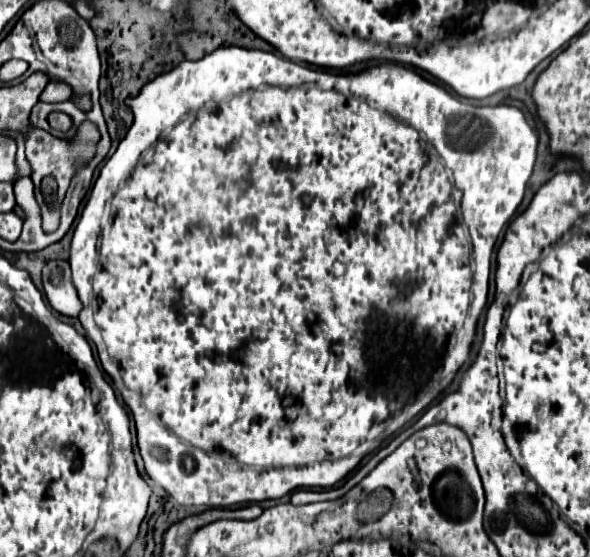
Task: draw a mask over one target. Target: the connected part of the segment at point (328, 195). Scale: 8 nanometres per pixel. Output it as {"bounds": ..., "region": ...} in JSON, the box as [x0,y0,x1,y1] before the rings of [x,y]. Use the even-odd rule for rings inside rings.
{"bounds":[70,46,539,508],"region":[[[228,46],[228,48],[214,50],[212,54],[204,56],[202,60],[182,62],[174,70],[170,70],[166,74],[160,74],[158,78],[148,82],[136,98],[130,100],[130,108],[134,112],[134,124],[128,130],[126,138],[120,142],[118,150],[108,158],[108,162],[100,170],[100,176],[98,176],[98,180],[92,188],[92,196],[88,198],[86,208],[84,208],[84,212],[82,212],[78,224],[76,224],[76,230],[74,230],[74,238],[72,238],[72,246],[70,246],[70,266],[72,266],[74,286],[78,290],[78,296],[80,296],[82,304],[84,304],[78,320],[82,322],[82,326],[86,330],[86,338],[96,347],[99,360],[102,360],[102,366],[104,366],[106,374],[112,378],[112,384],[118,388],[118,392],[122,394],[122,400],[134,416],[134,420],[136,420],[138,448],[140,448],[140,456],[144,460],[146,472],[150,474],[150,478],[154,482],[158,482],[182,506],[230,508],[230,506],[244,504],[244,502],[278,500],[278,498],[286,496],[288,492],[292,492],[296,488],[332,488],[336,482],[340,482],[344,476],[348,476],[352,470],[355,470],[364,456],[372,453],[378,447],[380,448],[381,444],[399,432],[406,422],[410,422],[414,416],[418,416],[422,410],[430,406],[432,400],[444,388],[448,388],[452,384],[456,372],[468,360],[470,348],[472,348],[472,342],[474,342],[474,336],[476,336],[476,325],[479,316],[487,304],[490,254],[494,250],[494,244],[496,244],[496,238],[498,238],[500,230],[506,226],[506,218],[510,218],[516,212],[518,204],[522,202],[522,196],[524,196],[522,190],[528,184],[528,178],[532,174],[532,166],[534,166],[537,158],[539,142],[537,131],[527,122],[524,113],[519,108],[506,106],[506,104],[486,106],[486,108],[464,104],[456,96],[452,96],[448,90],[444,90],[442,86],[424,80],[416,72],[412,72],[412,70],[408,70],[408,68],[399,64],[386,62],[378,64],[378,66],[372,66],[372,68],[368,68],[364,72],[358,72],[358,74],[335,74],[324,69],[312,69],[304,64],[291,62],[286,58],[272,54],[272,52],[246,50],[246,48],[238,48],[238,46]],[[333,78],[336,90],[324,90],[324,88],[333,86]],[[154,178],[166,180],[168,186],[166,186],[166,182],[158,182]],[[116,190],[118,190],[118,210],[112,206],[112,202],[116,198]],[[426,364],[436,366],[436,370],[432,370],[432,374],[430,374]]]}

